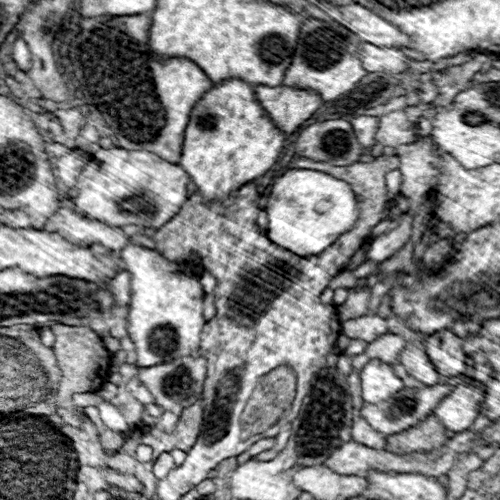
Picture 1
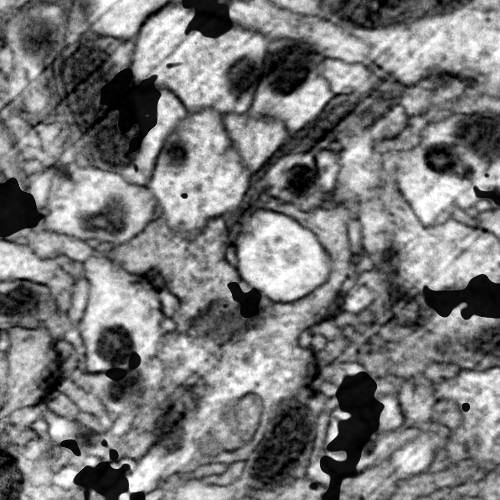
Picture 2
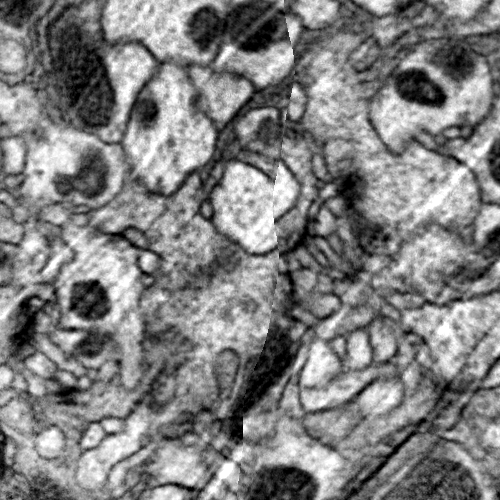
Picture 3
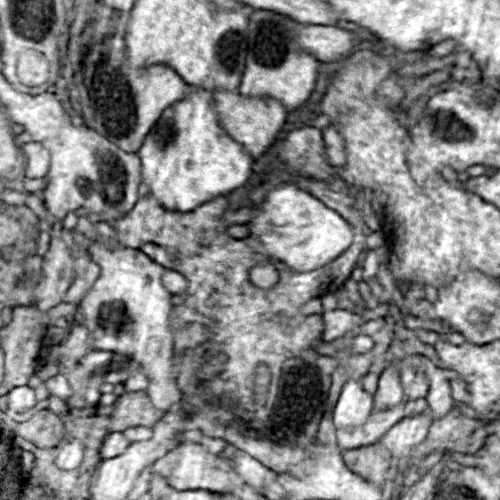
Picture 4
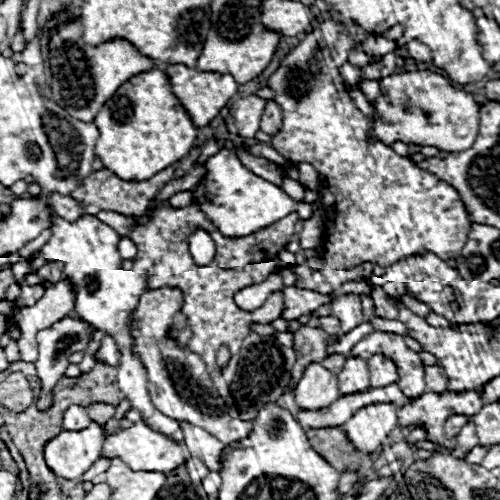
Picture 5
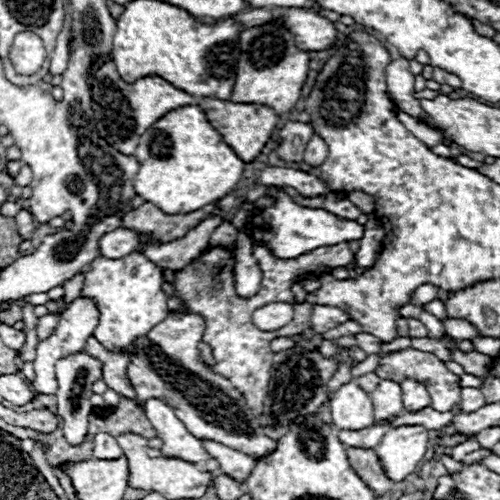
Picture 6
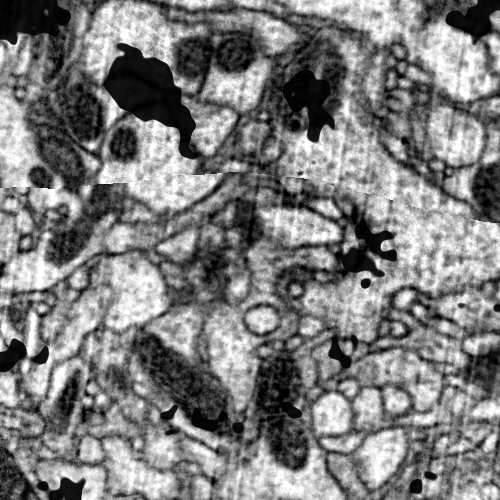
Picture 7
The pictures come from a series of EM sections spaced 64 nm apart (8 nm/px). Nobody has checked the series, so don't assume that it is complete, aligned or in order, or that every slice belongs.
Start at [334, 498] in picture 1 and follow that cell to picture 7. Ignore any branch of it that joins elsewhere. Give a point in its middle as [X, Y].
[193, 451]

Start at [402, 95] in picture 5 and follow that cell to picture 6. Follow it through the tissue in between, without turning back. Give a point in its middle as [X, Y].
[491, 131]

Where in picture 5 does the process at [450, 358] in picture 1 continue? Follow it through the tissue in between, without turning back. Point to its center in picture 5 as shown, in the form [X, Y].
[383, 371]

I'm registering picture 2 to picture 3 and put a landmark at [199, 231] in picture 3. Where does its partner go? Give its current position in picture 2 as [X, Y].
[222, 277]

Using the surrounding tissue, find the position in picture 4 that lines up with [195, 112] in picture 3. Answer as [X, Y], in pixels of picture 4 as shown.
[222, 134]

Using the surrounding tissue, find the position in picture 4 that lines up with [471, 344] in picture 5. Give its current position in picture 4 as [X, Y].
[498, 361]

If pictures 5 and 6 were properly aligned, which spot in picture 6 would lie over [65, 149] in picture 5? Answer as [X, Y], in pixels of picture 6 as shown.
[107, 183]

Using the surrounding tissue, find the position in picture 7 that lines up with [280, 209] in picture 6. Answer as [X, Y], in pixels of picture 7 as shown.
[265, 205]

